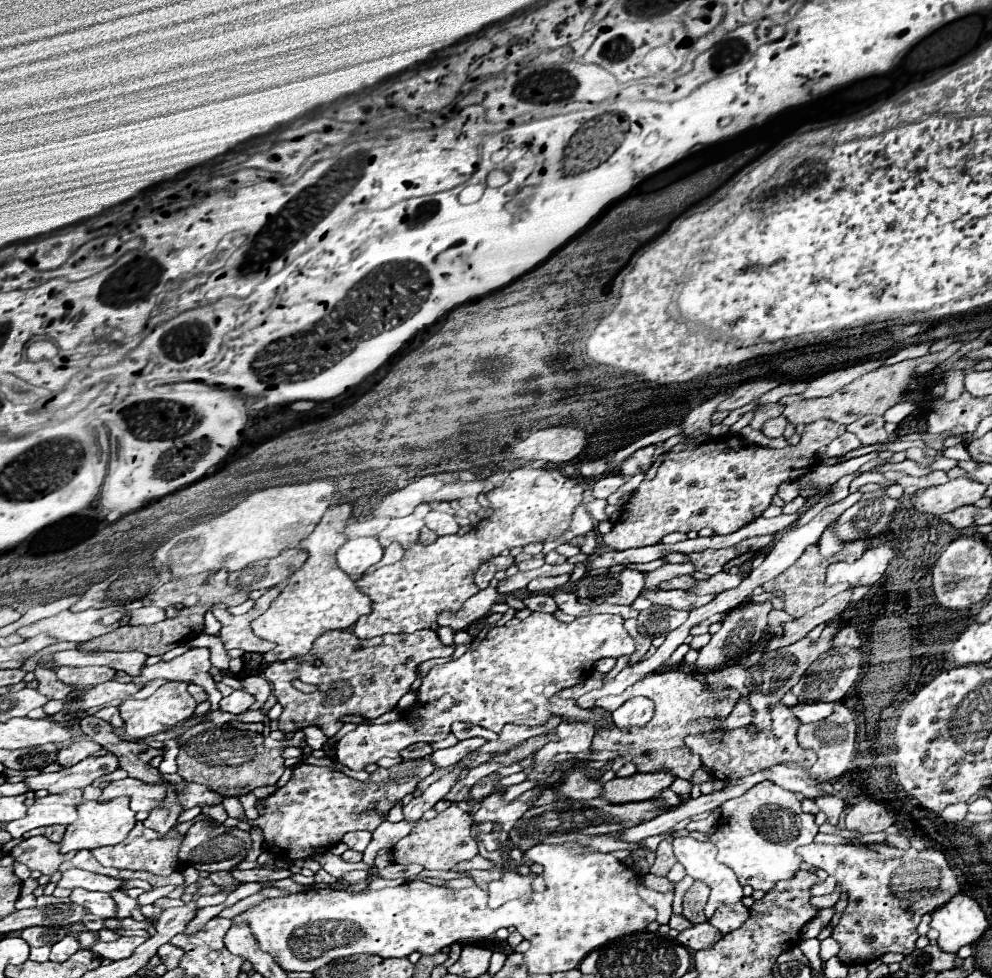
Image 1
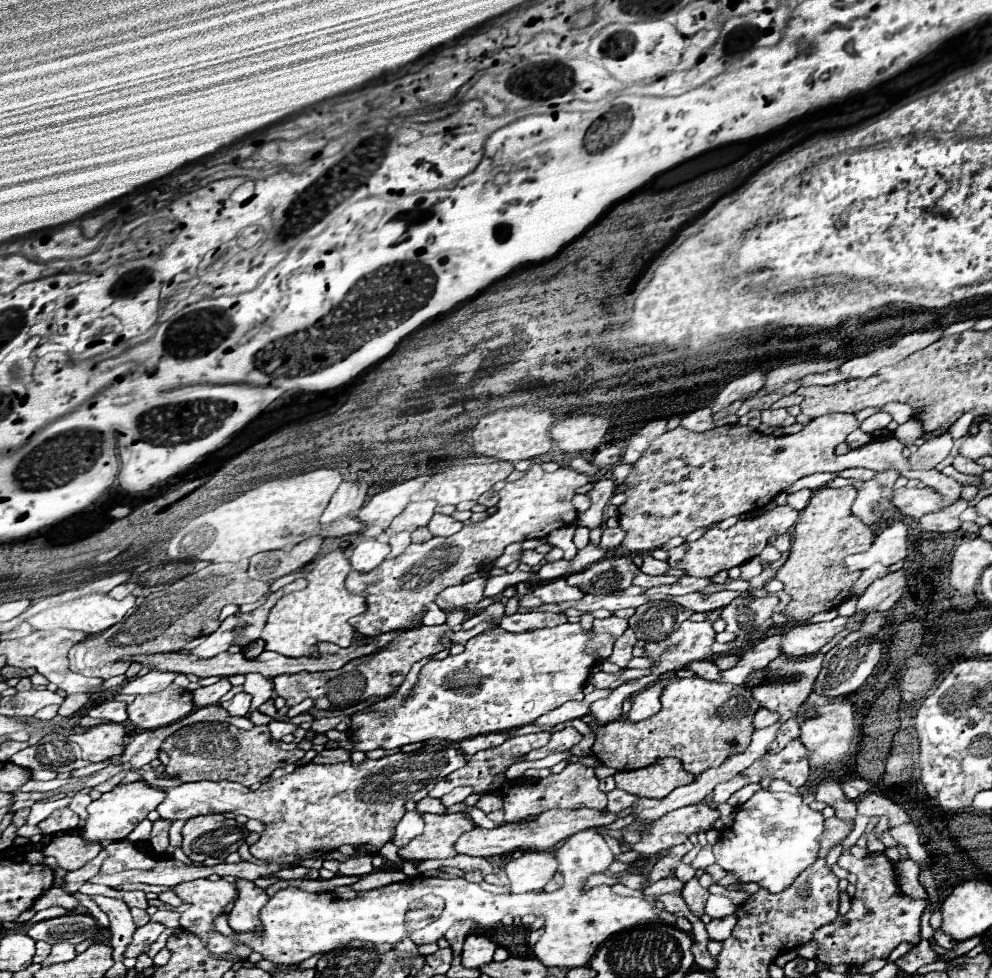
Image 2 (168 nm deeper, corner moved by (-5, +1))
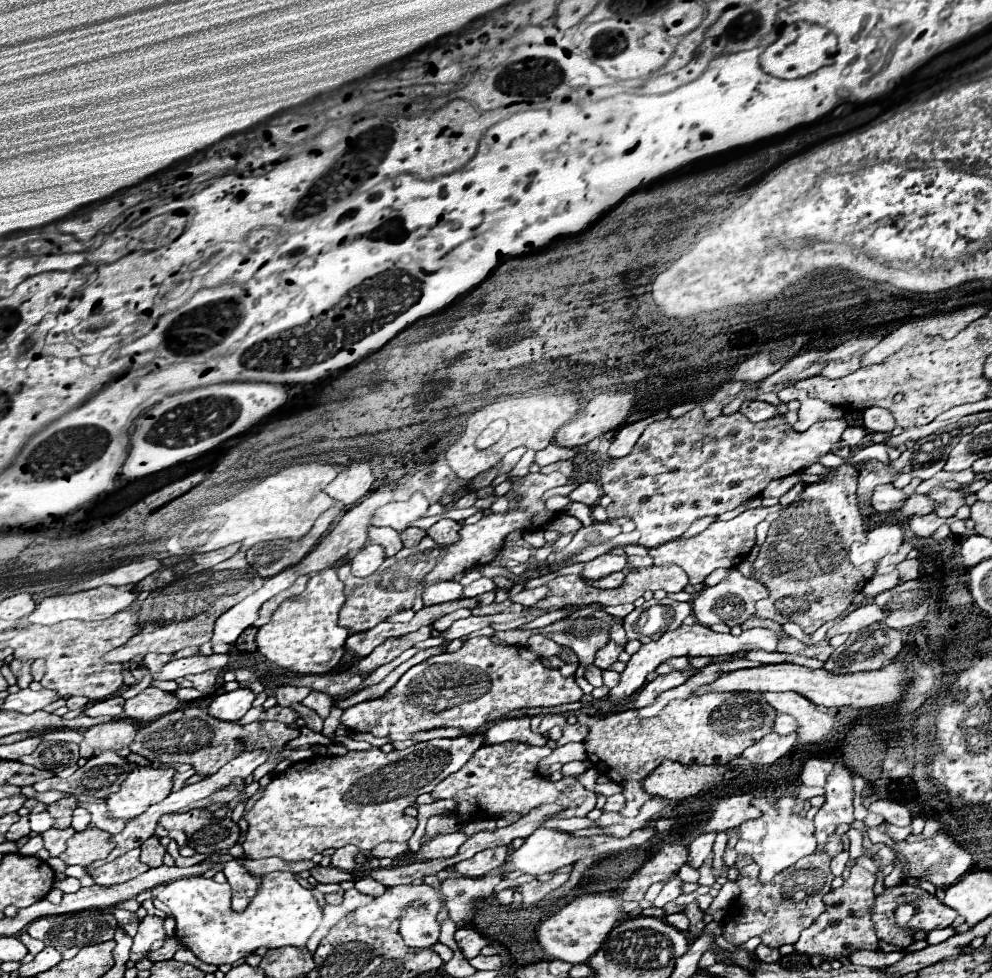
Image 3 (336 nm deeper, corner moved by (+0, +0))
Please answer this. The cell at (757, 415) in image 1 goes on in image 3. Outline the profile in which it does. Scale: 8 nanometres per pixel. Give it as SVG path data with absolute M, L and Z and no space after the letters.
M785 387L785 389L779 391L779 399L785 401L785 403L789 403L793 399L803 401L803 399L807 399L807 391L805 389L797 389L797 387Z

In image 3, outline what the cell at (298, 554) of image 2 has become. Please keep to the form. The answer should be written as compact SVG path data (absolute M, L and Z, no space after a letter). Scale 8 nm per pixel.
M335 503L331 509L321 515L309 535L291 541L291 539L273 539L273 541L263 541L253 545L247 551L247 563L261 575L261 577L273 577L281 573L283 569L299 563L323 537L323 533L335 523L335 519L345 511L343 503Z

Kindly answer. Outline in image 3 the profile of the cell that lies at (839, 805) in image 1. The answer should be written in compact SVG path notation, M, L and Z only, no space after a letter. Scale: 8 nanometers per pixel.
M811 757L803 765L801 781L805 785L819 785L819 787L823 787L831 769L833 769L833 763L831 761L821 759L821 757Z

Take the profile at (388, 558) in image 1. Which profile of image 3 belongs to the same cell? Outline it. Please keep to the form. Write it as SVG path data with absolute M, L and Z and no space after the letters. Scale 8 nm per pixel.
M369 527L367 535L369 535L371 543L377 543L377 545L381 545L385 549L387 557L391 557L391 555L395 555L397 551L403 549L399 533L395 529L391 529L391 527Z

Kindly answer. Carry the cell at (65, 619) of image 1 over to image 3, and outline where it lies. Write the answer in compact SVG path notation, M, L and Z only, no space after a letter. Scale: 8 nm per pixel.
M135 583L131 585L103 585L87 591L77 591L77 593L55 593L49 597L43 597L41 603L35 607L35 611L27 617L29 623L39 623L39 625L55 625L67 619L107 619L109 615L115 615L117 611L127 609L133 605L139 593L135 593Z

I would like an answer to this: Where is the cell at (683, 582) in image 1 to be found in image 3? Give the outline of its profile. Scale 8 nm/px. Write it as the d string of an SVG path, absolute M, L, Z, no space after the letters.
M611 573L609 577L603 577L599 581L589 581L589 579L585 579L585 581L591 587L619 587L623 583L623 579L625 579L625 573Z

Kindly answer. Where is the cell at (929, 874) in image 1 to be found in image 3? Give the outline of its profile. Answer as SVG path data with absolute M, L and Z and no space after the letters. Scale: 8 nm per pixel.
M855 865L845 883L823 897L825 911L807 929L803 929L799 941L795 943L795 951L803 955L823 953L827 957L835 957L835 955L849 955L857 949L873 949L873 951L879 949L877 943L879 939L873 931L871 921L871 905L875 899L873 887L875 887L875 873Z

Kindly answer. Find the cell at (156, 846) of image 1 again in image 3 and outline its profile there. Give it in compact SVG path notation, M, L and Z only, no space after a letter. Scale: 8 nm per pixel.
M133 849L133 851L127 851L123 855L119 855L117 859L93 869L93 867L85 867L85 871L95 879L97 885L103 885L103 887L111 887L115 883L125 883L125 881L131 881L135 879L137 875L145 873L149 867L145 867L139 859L139 849Z

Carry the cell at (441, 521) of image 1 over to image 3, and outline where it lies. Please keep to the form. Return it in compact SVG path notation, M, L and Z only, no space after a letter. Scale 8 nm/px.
M439 519L435 525L431 525L427 529L427 535L433 537L433 541L439 543L441 547L447 547L447 545L453 545L459 541L459 529L461 529L461 523L457 523L457 521Z

